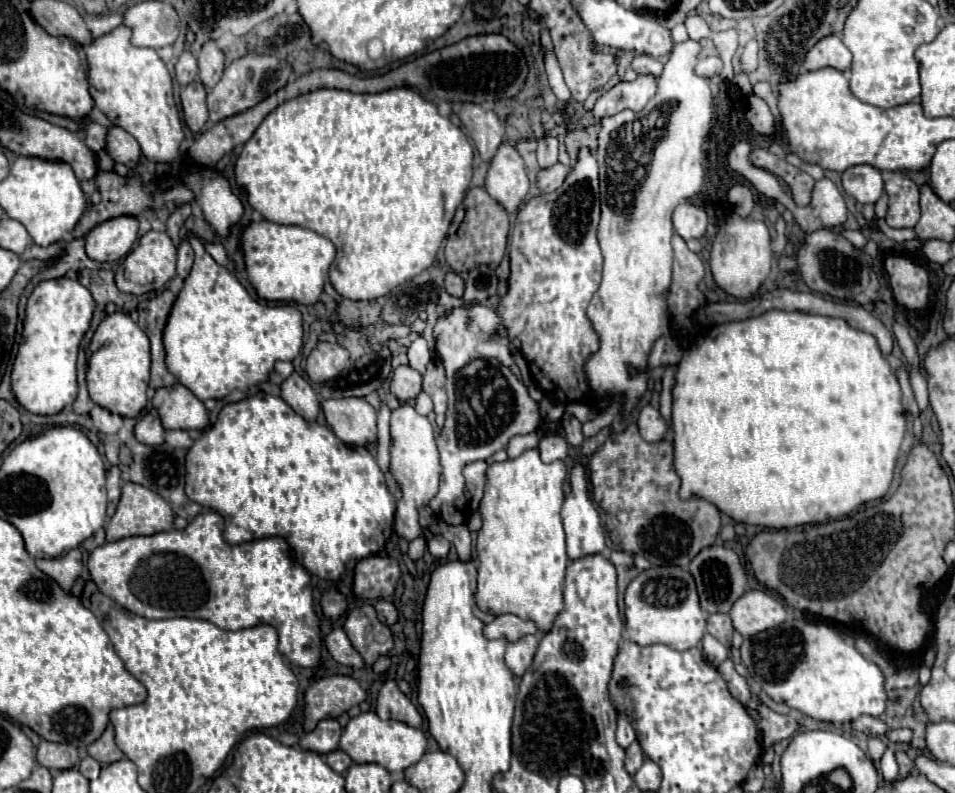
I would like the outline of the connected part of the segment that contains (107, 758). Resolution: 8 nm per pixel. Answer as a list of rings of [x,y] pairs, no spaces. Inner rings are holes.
[[[111,724],[105,728],[101,738],[97,738],[93,744],[87,746],[87,752],[91,758],[95,758],[101,764],[111,764],[111,762],[117,762],[123,758],[123,752],[115,744],[115,734],[113,734]]]

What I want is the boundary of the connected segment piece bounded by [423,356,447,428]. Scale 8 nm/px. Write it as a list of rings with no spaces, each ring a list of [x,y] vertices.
[[[437,356],[427,366],[427,374],[423,378],[423,392],[427,392],[433,398],[435,422],[439,428],[443,428],[445,410],[447,410],[447,396],[445,396],[445,372],[443,372],[441,360]]]

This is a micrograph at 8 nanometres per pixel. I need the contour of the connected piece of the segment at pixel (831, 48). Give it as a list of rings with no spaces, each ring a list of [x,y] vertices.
[[[827,36],[819,40],[807,54],[805,54],[805,70],[819,70],[819,68],[835,68],[835,70],[849,70],[851,68],[851,52],[841,42],[839,36]]]

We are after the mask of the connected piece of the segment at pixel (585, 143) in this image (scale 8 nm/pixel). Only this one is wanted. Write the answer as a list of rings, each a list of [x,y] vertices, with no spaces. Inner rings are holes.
[[[599,124],[589,126],[589,128],[581,128],[581,130],[571,130],[567,132],[565,144],[567,144],[567,152],[569,156],[575,160],[579,156],[579,148],[591,148],[597,150],[597,136],[599,136]]]

